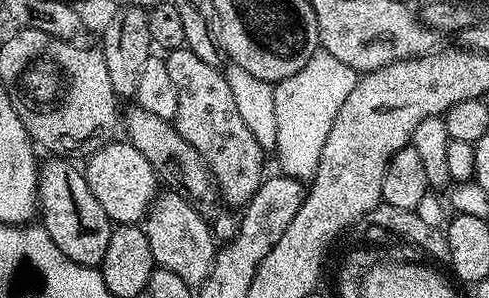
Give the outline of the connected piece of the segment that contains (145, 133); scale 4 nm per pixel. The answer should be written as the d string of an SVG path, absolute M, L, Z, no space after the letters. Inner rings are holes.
M132 105L127 116L123 118L123 128L126 128L126 137L132 146L139 149L143 156L147 157L147 162L151 164L158 177L166 185L173 186L181 182L182 191L198 205L209 206L215 200L218 201L219 190L216 179L209 170L209 166L203 160L199 152L188 144L187 140L179 135L176 125L166 118L152 115L139 105Z

